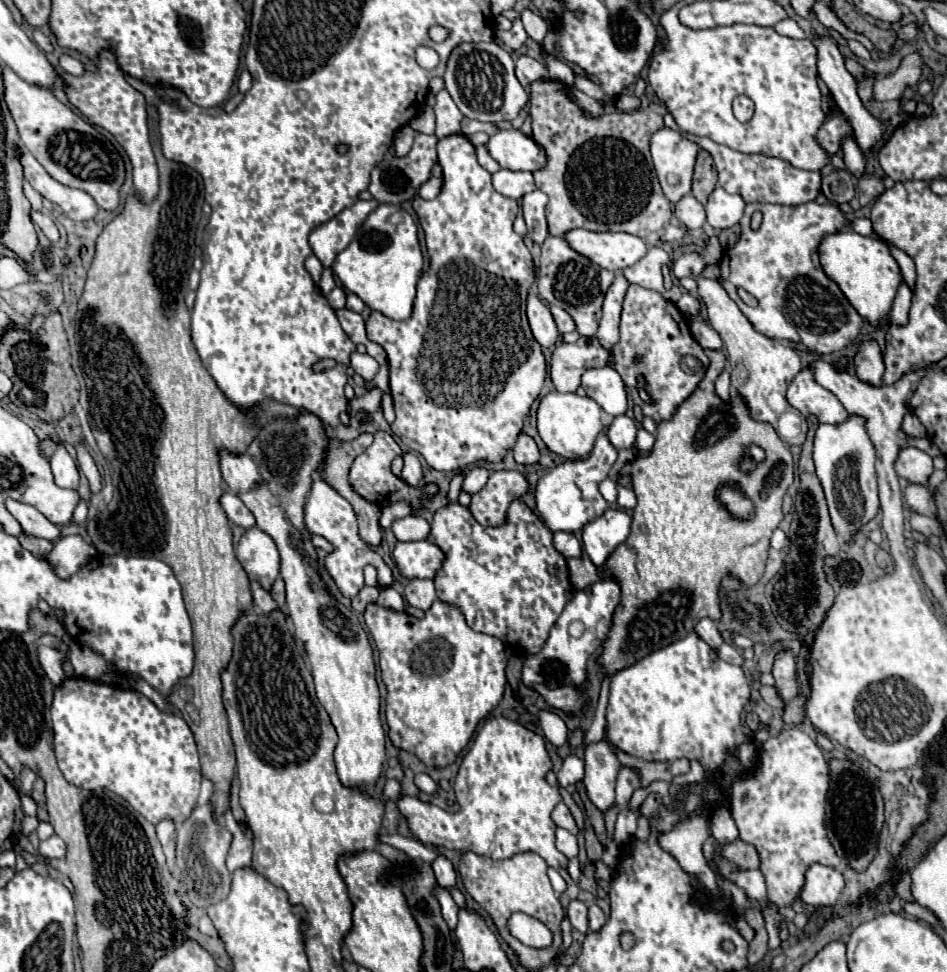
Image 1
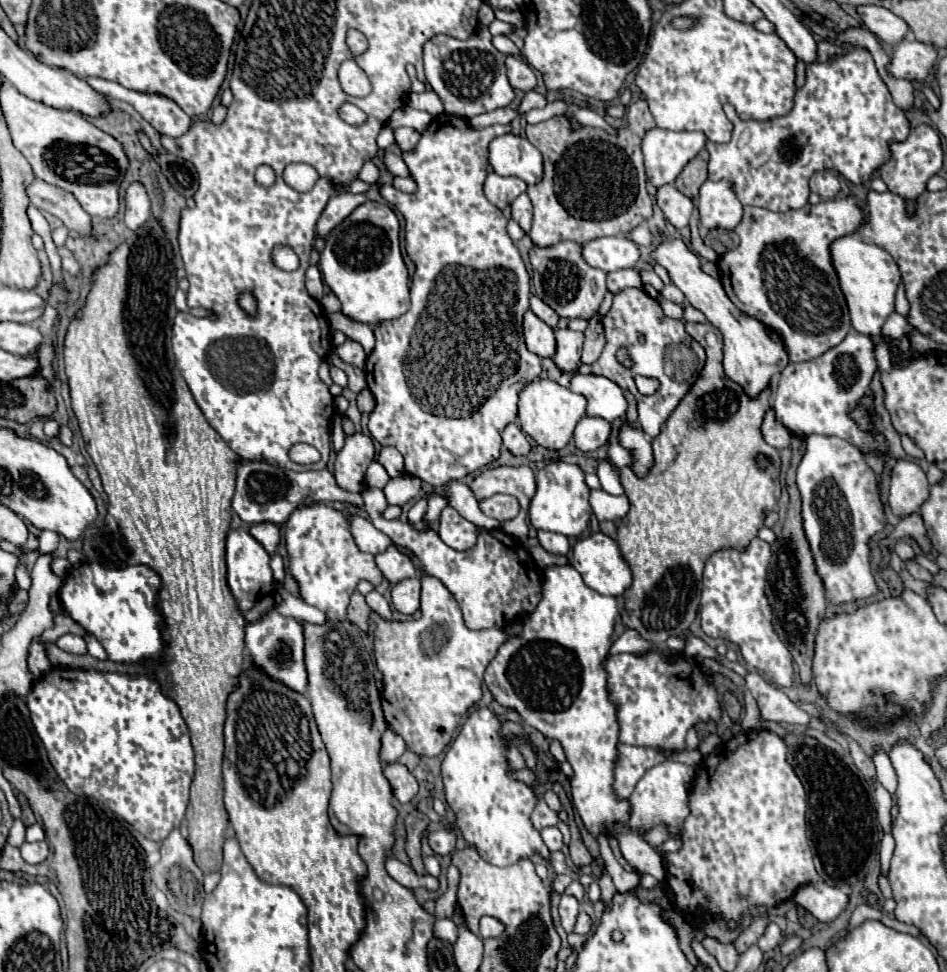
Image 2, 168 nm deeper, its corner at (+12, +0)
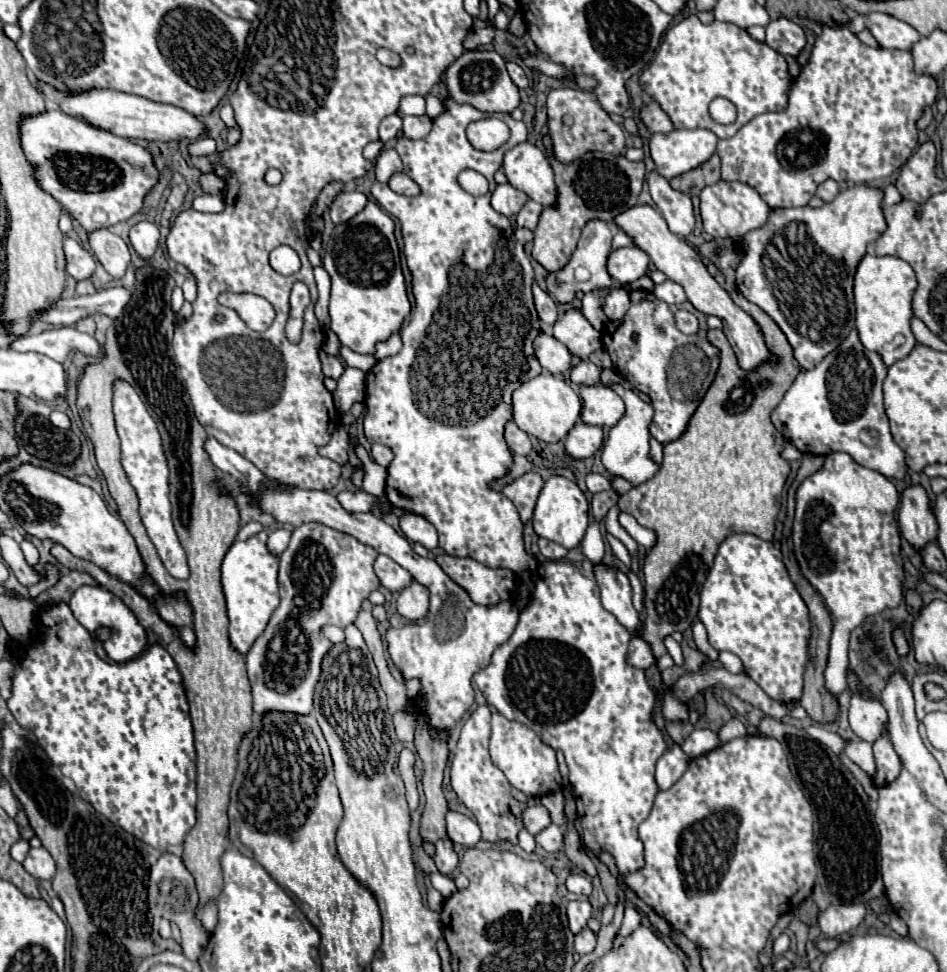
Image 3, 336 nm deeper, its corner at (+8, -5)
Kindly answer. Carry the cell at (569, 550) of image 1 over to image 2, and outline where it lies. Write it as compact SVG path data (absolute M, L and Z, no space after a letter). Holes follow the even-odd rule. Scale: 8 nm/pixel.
M538 531L538 541L540 545L554 555L566 555L570 545L568 545L568 537L560 535L560 533L550 533L550 531Z

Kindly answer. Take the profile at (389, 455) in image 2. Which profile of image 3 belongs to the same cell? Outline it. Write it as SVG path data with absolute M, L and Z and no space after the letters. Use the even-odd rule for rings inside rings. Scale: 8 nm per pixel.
M374 444L372 446L372 458L376 464L388 468L392 462L392 450L388 450L388 446L384 446L384 444Z

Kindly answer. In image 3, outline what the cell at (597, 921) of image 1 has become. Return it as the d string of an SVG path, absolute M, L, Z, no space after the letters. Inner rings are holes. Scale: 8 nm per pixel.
M588 926L580 934L576 934L574 948L578 954L588 954L594 950L594 946L596 946L596 934Z

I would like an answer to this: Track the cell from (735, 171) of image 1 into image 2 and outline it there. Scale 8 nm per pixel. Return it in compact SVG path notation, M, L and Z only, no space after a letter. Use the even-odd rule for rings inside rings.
M848 47L844 55L834 55L826 63L806 65L806 83L796 89L794 107L782 117L768 121L738 121L734 123L728 143L708 143L710 181L730 179L742 205L756 205L770 211L800 209L808 203L808 181L820 169L834 169L852 183L868 183L890 157L890 145L904 141L910 133L910 123L900 107L894 105L886 83L880 79L874 59L864 47Z

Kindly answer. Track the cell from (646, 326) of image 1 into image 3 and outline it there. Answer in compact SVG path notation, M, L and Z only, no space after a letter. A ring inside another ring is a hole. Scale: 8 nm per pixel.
M632 290L630 300L632 306L620 322L604 324L602 342L612 358L614 370L650 398L650 404L654 408L650 434L660 444L668 444L684 432L690 416L704 398L708 386L712 384L718 370L718 350L706 338L706 316L698 312L690 302L684 302L682 306L670 306L666 302L660 302L652 292L646 290ZM676 310L690 310L692 314L696 314L700 322L700 332L692 336L682 334L674 322ZM658 328L662 328L662 332ZM634 332L638 334L638 342L632 340ZM678 344L680 358L676 356Z

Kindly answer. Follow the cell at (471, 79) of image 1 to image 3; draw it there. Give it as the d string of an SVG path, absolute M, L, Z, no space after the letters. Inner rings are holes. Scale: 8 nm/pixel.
M466 50L442 72L446 94L454 102L470 104L480 112L512 112L520 104L520 94L504 64L504 58L496 50Z

